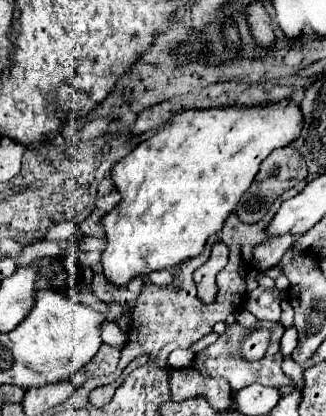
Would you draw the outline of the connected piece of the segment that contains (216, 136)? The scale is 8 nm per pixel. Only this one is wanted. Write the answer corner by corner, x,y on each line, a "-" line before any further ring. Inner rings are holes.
288,106
284,110
276,110
276,108
212,108
212,110
188,110
188,112
182,112
182,114
176,114
172,118
172,124
166,126
164,130
152,134
150,138
142,140
126,158
122,158
114,170
112,170
112,180
118,188
118,192
122,194
122,200
120,204
108,212
104,218
102,218
102,224
104,224
104,230
106,230
106,250
102,252
102,274
106,278
108,284
112,286
126,286
132,278
136,276
148,276
150,272
154,270
172,270
176,268
178,264
182,264
184,260
200,254
204,250
204,244
210,236
218,234
226,222
226,218
234,212
234,206
240,202
242,194
250,188
258,168
260,168
260,162
276,148
282,148
282,146
288,146
292,140
298,138
302,130
302,114
298,110
298,106

